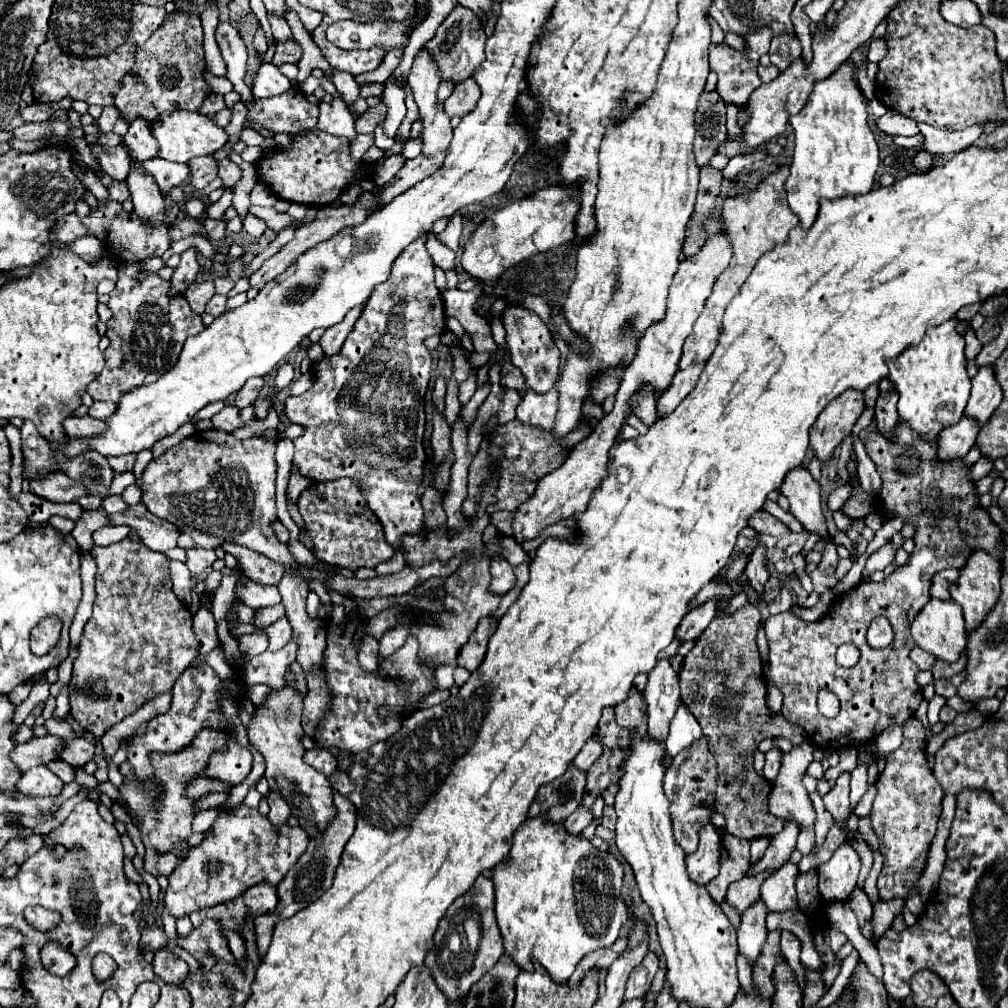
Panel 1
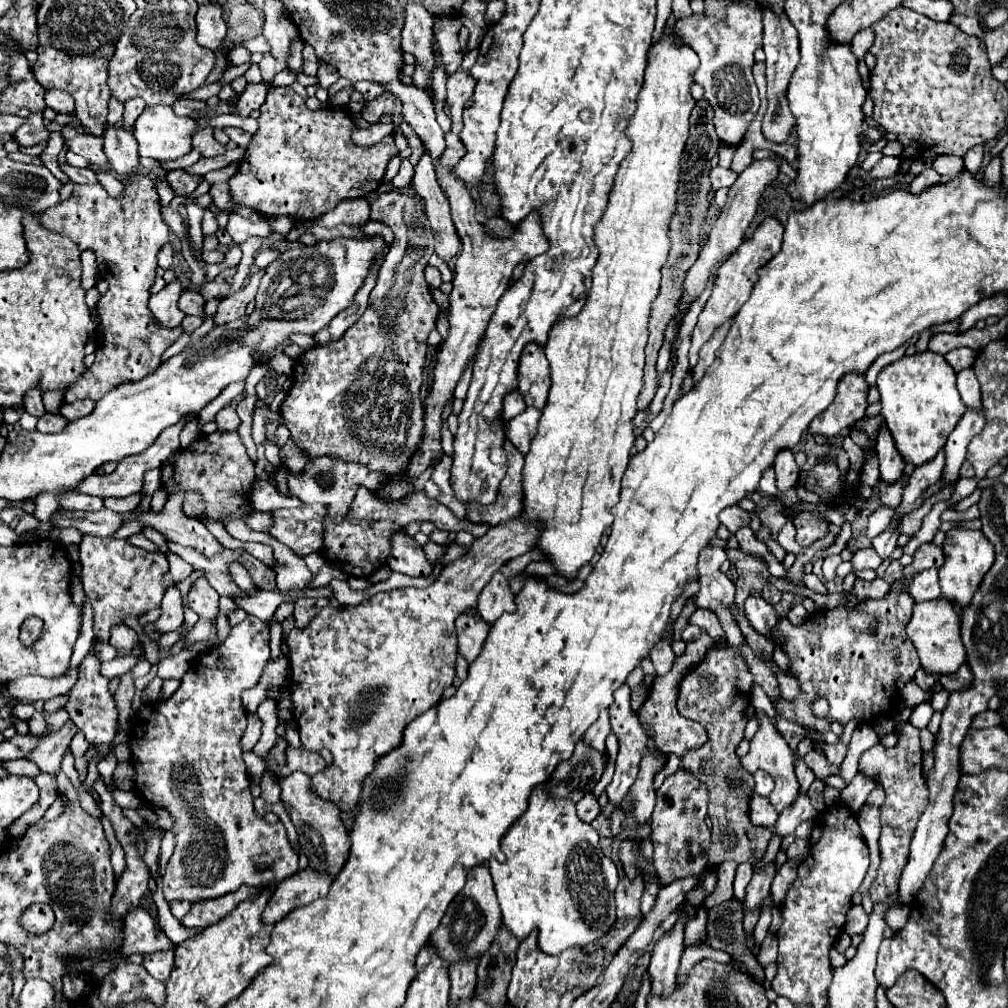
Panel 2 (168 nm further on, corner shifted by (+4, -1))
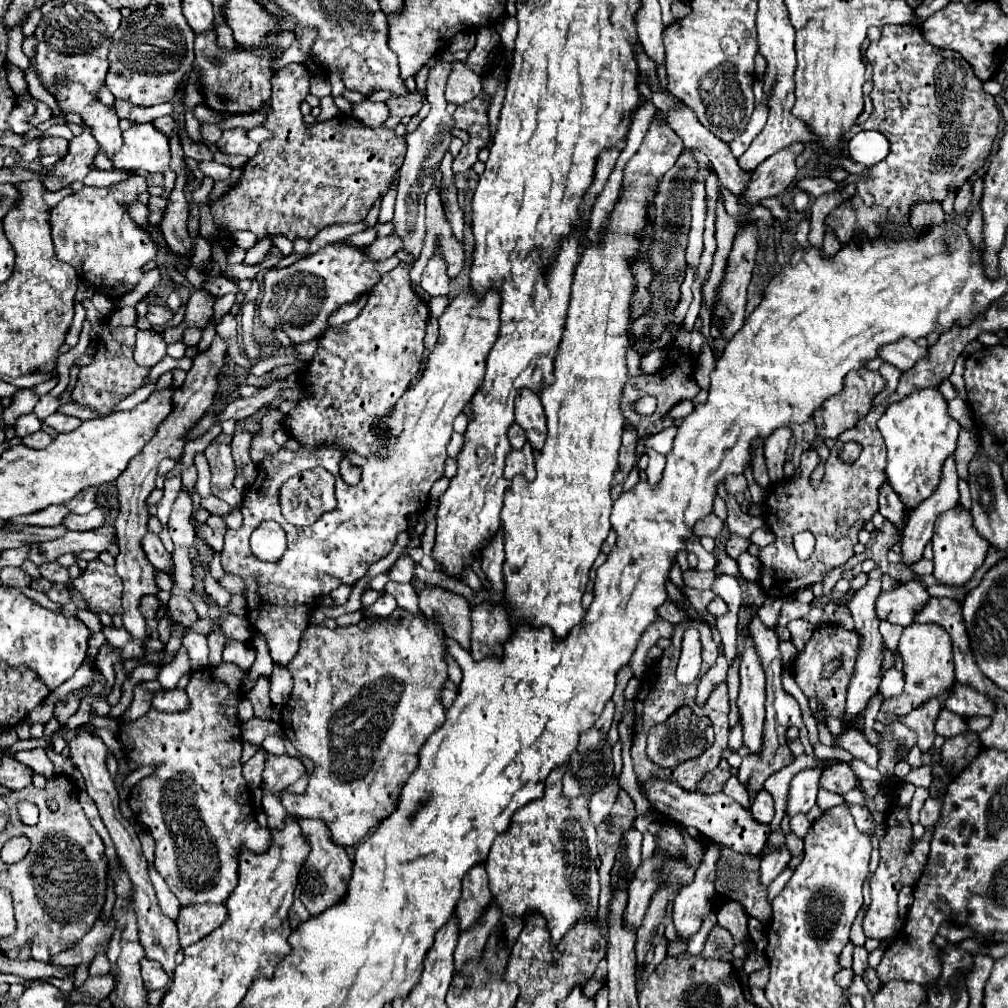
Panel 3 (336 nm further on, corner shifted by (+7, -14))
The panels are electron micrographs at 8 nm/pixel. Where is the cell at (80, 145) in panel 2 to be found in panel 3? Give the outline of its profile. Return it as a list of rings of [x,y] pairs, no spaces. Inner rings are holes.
[[[42,136],[42,142],[40,142],[40,154],[42,156],[54,154],[58,158],[64,158],[66,152],[68,152],[68,140],[56,138],[56,136]]]

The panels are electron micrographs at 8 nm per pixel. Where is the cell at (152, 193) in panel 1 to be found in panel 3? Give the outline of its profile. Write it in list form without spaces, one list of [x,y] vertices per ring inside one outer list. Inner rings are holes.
[[[80,84],[62,86],[56,92],[56,100],[62,106],[62,112],[80,114],[90,128],[94,128],[94,138],[100,148],[106,150],[106,156],[112,158],[122,148],[122,132],[118,128],[118,116],[114,108],[104,106],[98,98],[88,96],[88,92]]]

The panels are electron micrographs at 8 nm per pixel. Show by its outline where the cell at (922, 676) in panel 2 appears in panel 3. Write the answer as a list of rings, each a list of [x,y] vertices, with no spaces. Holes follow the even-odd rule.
[[[930,698],[928,702],[924,702],[918,708],[914,708],[910,714],[900,718],[906,728],[910,728],[914,734],[918,734],[918,748],[922,752],[932,748],[932,742],[934,742],[934,736],[936,736],[934,720],[936,720],[940,708],[942,708],[940,700]]]

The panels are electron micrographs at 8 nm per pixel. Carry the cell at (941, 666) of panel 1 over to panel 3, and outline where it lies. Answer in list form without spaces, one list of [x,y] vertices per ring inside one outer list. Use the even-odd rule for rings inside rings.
[[[954,684],[954,690],[948,694],[944,708],[960,714],[962,718],[970,716],[992,716],[992,702],[988,696],[976,692],[974,688],[966,688],[964,684]]]

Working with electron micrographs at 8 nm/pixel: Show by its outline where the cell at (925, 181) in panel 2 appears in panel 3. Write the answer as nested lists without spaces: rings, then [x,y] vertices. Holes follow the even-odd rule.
[[[932,200],[932,202],[916,202],[910,210],[910,224],[914,228],[914,232],[918,232],[918,228],[928,228],[930,224],[934,224],[934,220],[944,220],[944,210],[942,204]]]

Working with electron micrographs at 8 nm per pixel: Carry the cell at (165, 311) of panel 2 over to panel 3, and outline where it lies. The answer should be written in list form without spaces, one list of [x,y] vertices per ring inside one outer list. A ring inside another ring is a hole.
[[[152,328],[140,330],[136,334],[136,348],[134,348],[134,360],[142,366],[154,366],[162,360],[166,354],[166,342],[162,332],[156,332]]]

